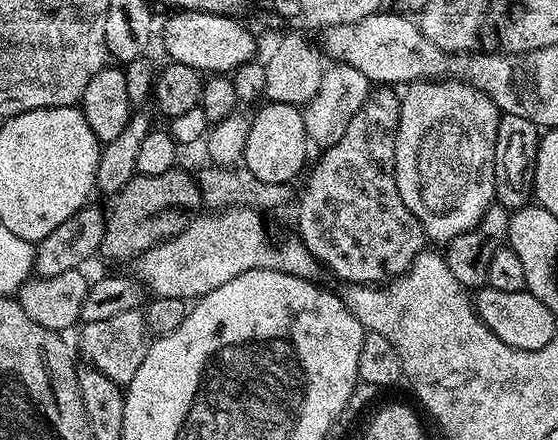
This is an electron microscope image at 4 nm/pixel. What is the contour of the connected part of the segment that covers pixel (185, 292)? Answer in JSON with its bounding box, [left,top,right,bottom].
[134,208,322,299]

